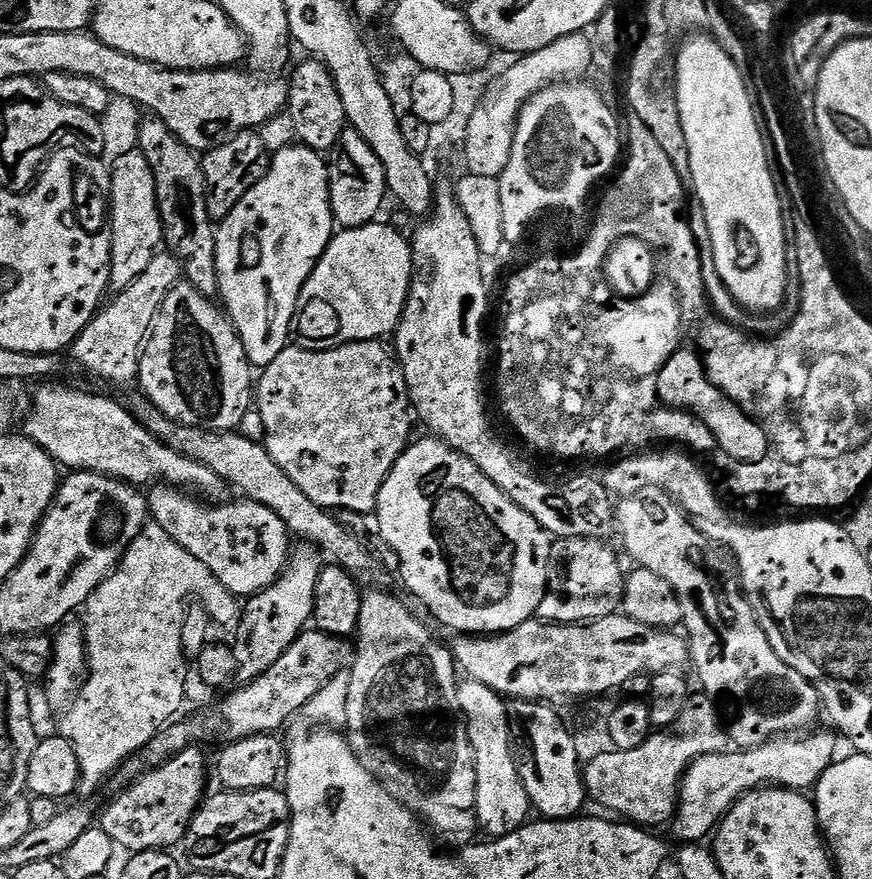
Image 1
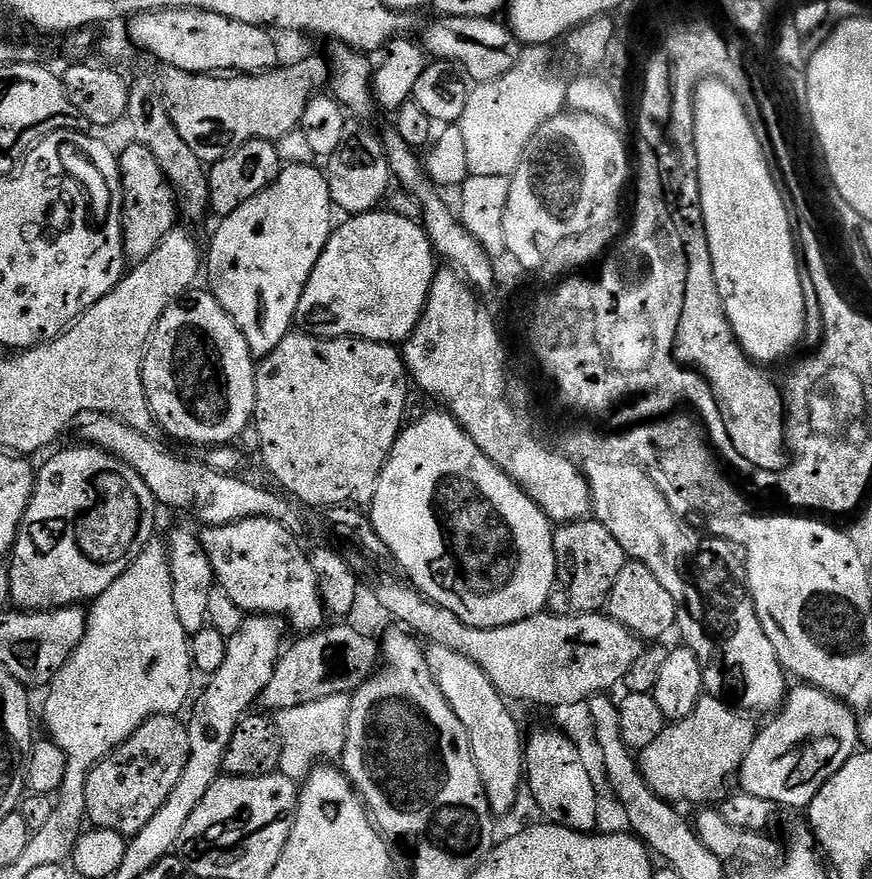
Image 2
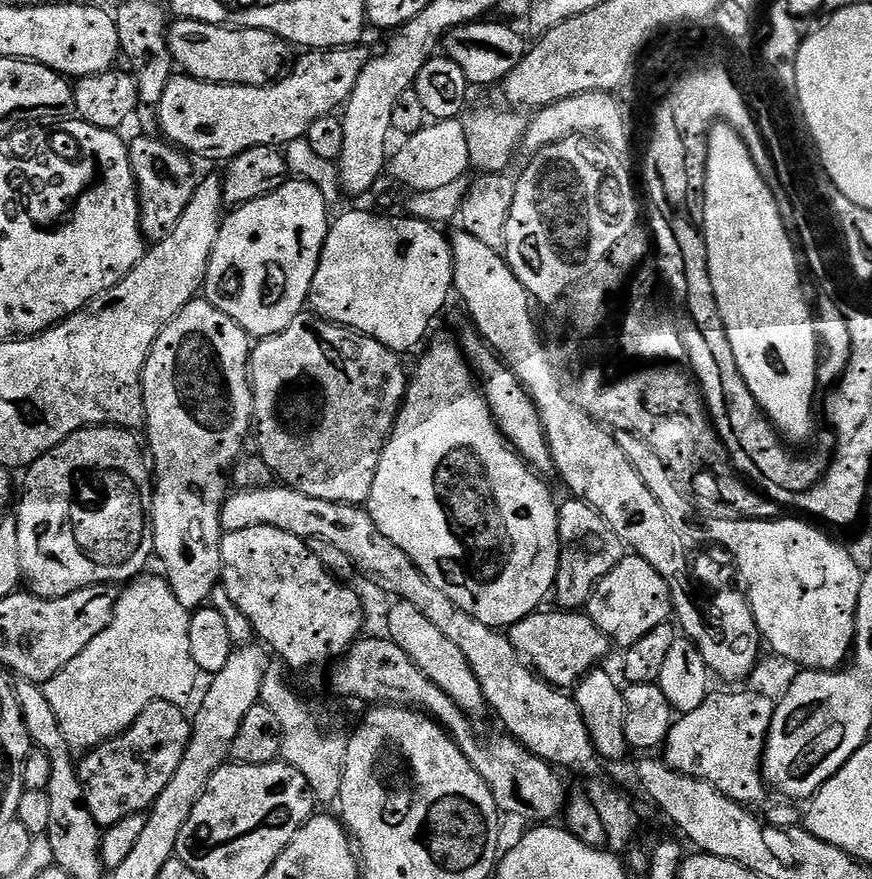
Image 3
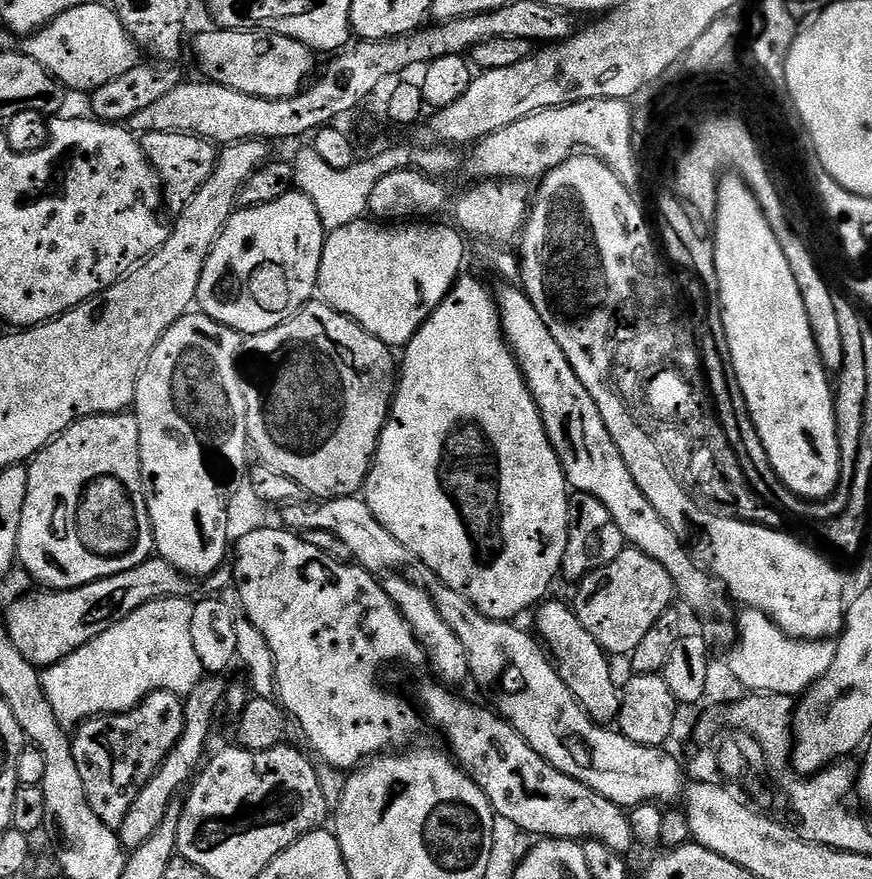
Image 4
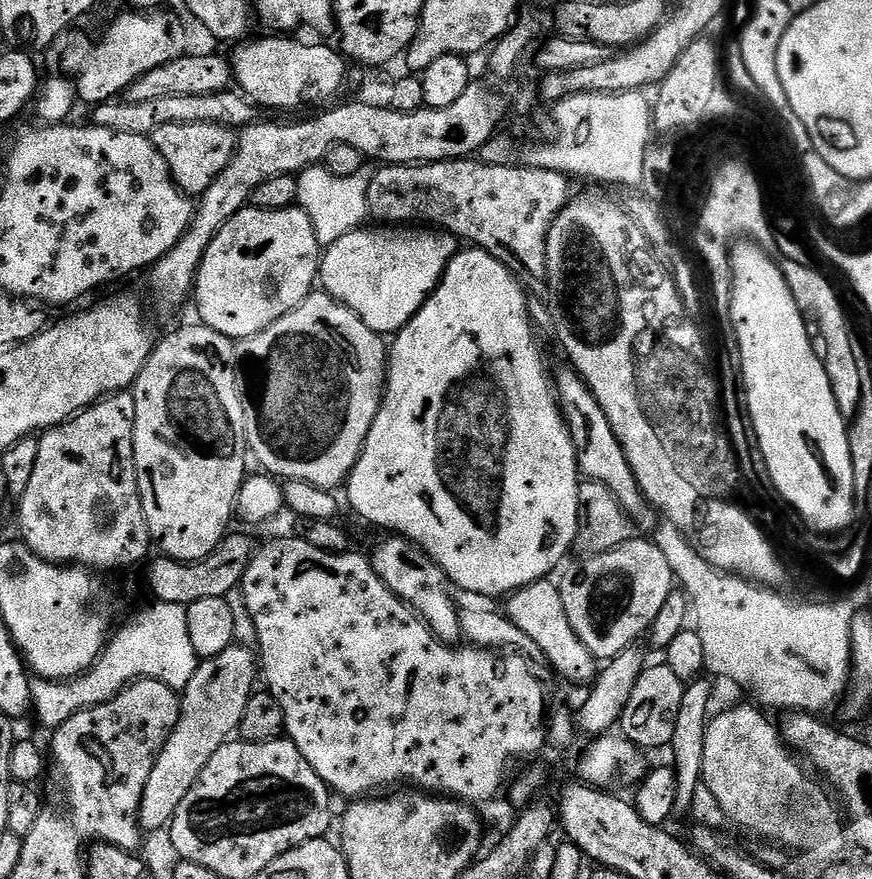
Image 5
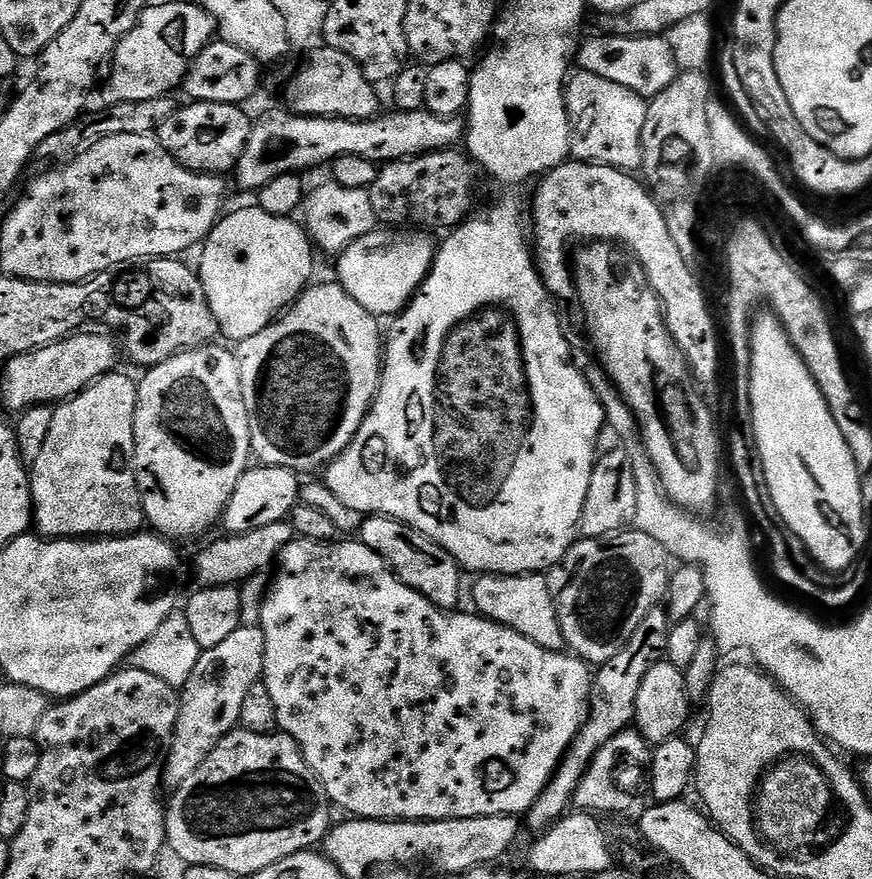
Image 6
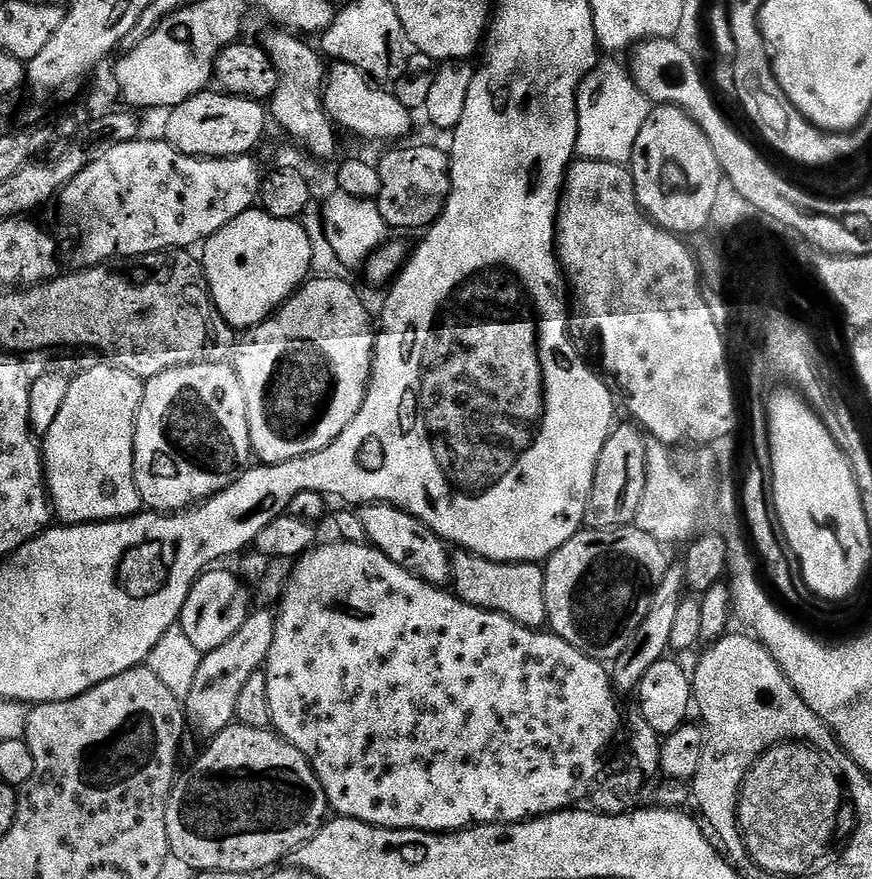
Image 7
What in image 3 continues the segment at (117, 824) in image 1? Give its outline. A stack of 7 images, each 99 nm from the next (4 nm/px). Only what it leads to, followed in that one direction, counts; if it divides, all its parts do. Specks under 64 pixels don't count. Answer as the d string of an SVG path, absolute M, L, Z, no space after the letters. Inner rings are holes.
M165 700L150 702L123 734L102 741L79 761L80 780L97 824L117 824L127 816L147 813L158 794L166 790L170 778L174 778L178 766L182 766L186 746L192 737L192 721L184 711L181 705Z

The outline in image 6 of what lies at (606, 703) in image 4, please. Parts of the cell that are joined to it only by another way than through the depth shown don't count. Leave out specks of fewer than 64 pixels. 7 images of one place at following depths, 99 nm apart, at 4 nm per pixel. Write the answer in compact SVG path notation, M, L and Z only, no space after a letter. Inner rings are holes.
M480 574L475 577L476 585L472 588L472 604L477 613L485 620L493 620L507 628L513 628L518 634L538 642L548 652L563 652L566 645L562 626L554 606L554 598L548 589L548 578L544 574L527 576L490 576Z

